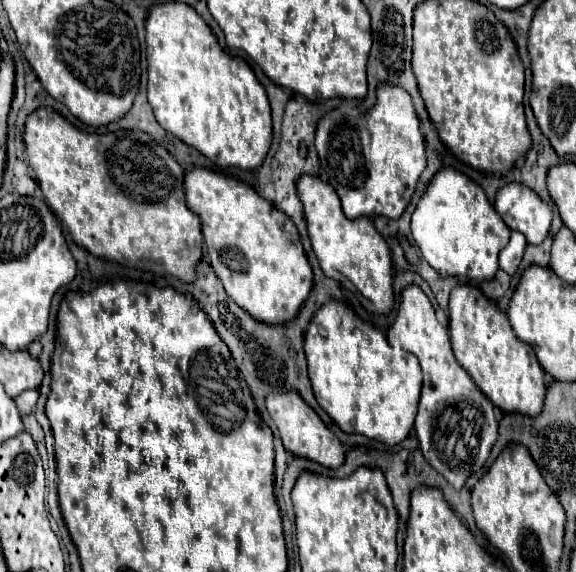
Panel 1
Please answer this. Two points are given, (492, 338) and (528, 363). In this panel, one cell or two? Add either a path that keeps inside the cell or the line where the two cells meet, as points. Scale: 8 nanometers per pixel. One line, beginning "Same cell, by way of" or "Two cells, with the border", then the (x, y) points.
Same cell, by way of (515, 345)

